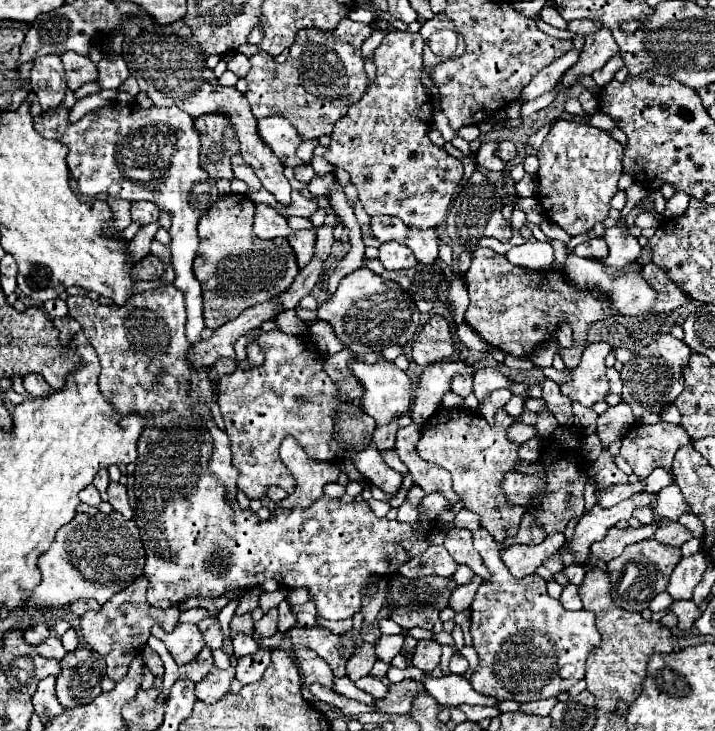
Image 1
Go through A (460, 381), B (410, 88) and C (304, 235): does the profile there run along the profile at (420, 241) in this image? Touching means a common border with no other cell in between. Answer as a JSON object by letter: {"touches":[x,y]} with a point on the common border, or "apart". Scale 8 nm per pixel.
{"A":"apart","B":{"touches":[424,229]},"C":"apart"}

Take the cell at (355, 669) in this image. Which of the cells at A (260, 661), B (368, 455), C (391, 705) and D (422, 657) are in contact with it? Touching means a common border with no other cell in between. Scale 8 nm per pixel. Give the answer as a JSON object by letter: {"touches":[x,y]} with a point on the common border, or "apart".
{"A":"apart","B":"apart","C":"apart","D":"apart"}

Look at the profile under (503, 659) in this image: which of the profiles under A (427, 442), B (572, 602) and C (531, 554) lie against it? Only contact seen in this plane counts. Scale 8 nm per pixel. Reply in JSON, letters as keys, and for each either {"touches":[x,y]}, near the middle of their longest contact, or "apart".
{"A":{"touches":[491,535]},"B":{"touches":[567,608]},"C":{"touches":[509,570]}}

